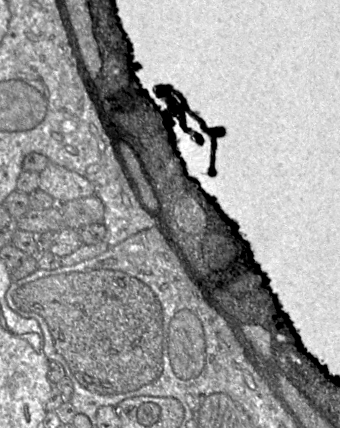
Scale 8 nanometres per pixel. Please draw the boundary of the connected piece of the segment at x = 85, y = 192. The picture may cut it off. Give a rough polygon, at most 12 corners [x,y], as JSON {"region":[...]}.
{"region":[[50,163],[38,189],[57,205],[95,194],[87,179]]}

